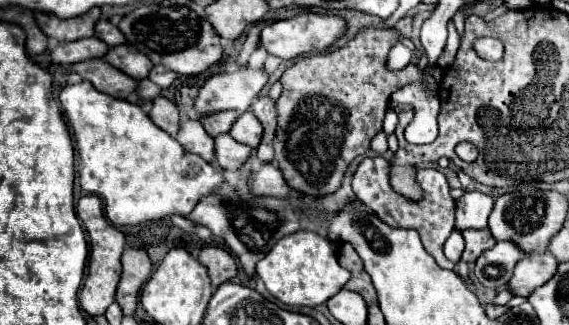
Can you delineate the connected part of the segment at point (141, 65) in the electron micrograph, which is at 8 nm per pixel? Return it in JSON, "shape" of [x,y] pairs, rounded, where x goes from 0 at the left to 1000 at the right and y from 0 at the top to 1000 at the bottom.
{"shape":[[[230,138],[195,145],[185,169],[185,188],[241,249],[255,243],[262,231],[262,218],[269,212],[265,182],[258,182],[258,169],[237,157],[237,145],[230,145]]]}

